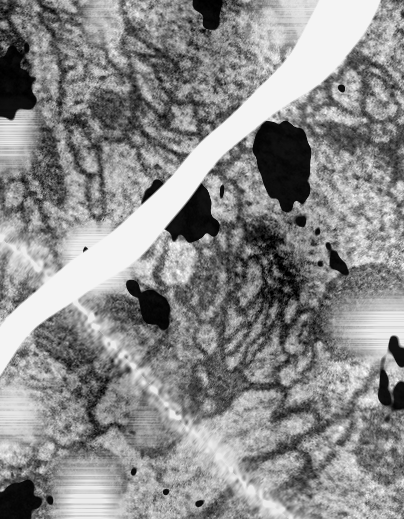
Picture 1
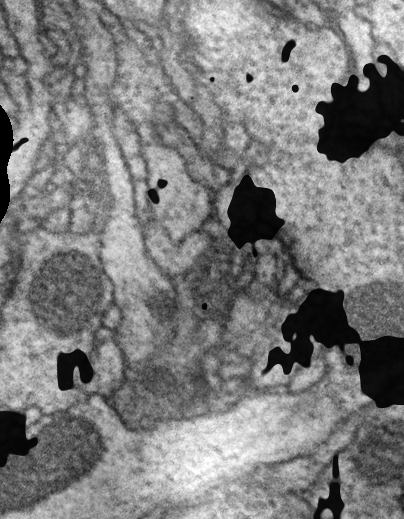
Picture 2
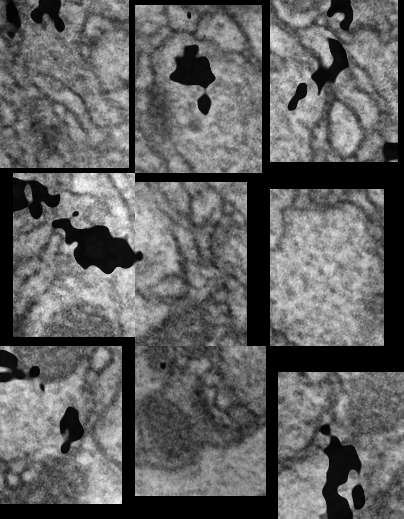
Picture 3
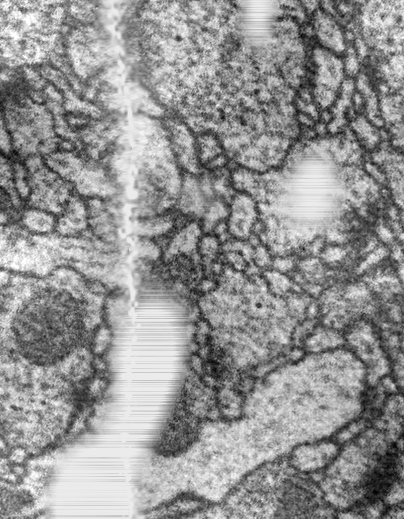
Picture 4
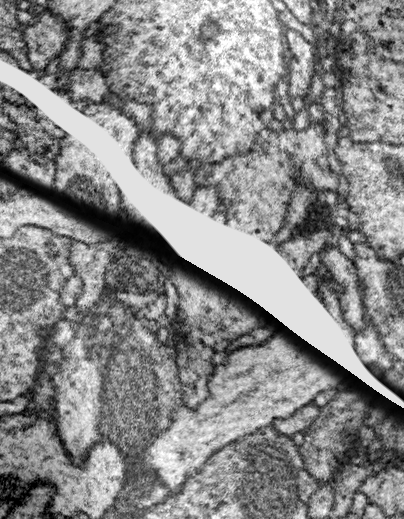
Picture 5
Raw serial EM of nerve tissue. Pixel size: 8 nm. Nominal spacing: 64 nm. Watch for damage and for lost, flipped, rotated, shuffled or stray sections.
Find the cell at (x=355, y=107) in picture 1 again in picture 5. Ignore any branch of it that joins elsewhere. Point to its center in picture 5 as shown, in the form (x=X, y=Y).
(x=302, y=54)

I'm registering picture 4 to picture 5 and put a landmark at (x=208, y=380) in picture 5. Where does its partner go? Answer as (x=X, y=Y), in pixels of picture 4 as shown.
(x=239, y=402)

